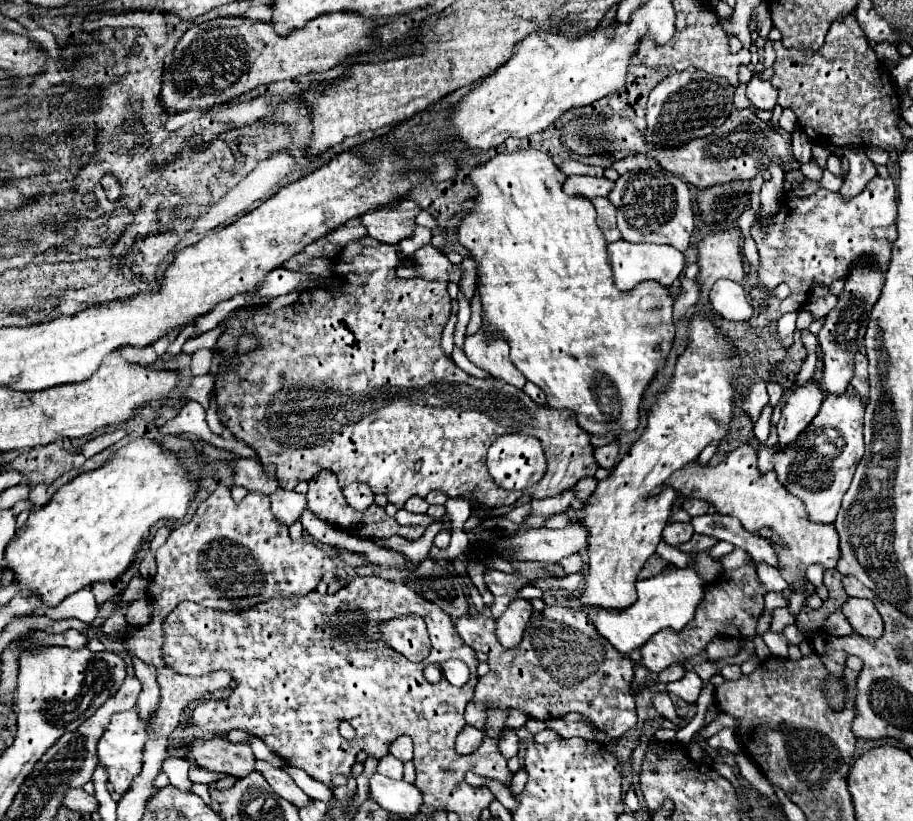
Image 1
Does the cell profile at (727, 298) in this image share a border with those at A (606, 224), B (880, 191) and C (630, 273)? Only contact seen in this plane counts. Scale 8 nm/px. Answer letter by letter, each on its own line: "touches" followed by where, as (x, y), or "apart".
A: apart
B: touches (751, 315)
C: apart

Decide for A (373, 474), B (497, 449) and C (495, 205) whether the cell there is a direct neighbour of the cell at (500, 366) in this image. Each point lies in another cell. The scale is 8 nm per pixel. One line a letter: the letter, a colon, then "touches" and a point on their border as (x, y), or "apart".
A: touches (514, 386)
B: apart
C: touches (509, 351)

